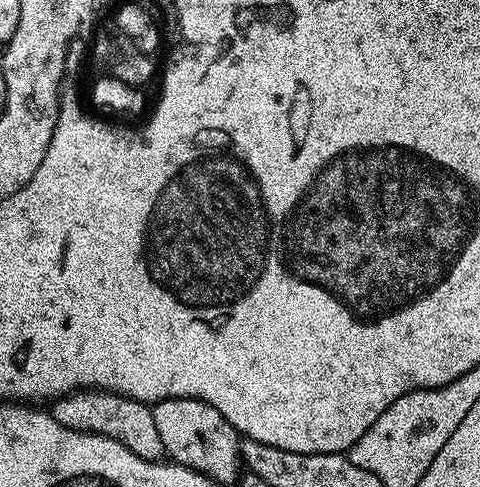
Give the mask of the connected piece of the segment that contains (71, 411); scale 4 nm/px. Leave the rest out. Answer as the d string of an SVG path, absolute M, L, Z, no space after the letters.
M81 389L66 397L55 398L51 402L50 412L54 419L58 419L58 423L62 423L62 427L70 427L70 431L101 433L122 443L122 447L130 447L134 455L147 461L159 461L165 456L162 435L158 435L154 415L145 402L135 401L105 389Z

